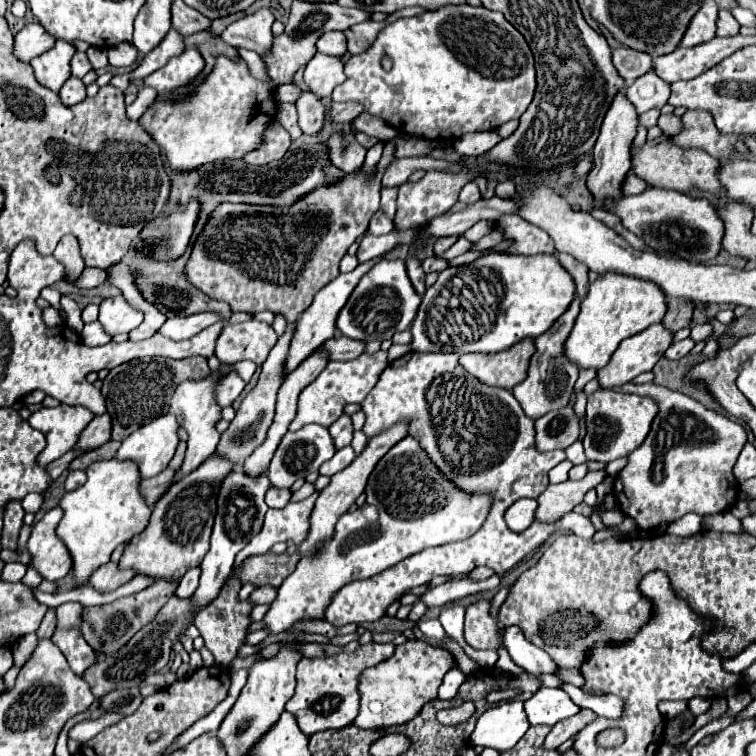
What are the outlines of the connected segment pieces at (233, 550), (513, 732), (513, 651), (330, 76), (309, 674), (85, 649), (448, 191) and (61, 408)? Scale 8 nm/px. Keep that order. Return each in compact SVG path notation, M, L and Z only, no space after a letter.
M232 470L220 484L220 492L218 492L218 510L216 510L216 518L214 518L214 528L212 528L212 538L210 538L210 550L204 556L200 568L202 568L202 576L200 576L200 586L194 592L194 606L202 606L212 602L218 592L220 586L224 582L224 578L228 576L236 554L260 532L262 522L264 522L264 514L268 510L266 502L264 502L264 494L270 486L270 480L266 474L260 476L250 476L242 470Z
M501 702L479 717L470 742L506 752L514 748L514 744L526 734L528 728L530 722L524 712L524 702Z
M508 626L504 630L504 646L508 654L512 656L512 660L518 666L522 666L526 672L530 674L540 674L540 672L554 674L556 672L554 660L544 650L530 644L518 626Z
M316 52L314 58L306 64L304 82L316 98L328 100L332 90L344 82L344 62L336 56Z
M364 644L354 654L334 654L326 658L302 658L296 670L296 694L288 700L286 710L292 712L300 724L300 730L306 736L312 736L320 730L338 730L354 722L358 716L360 694L358 694L358 678L360 674L374 664L390 658L394 654L394 644Z
M66 602L56 608L56 630L52 642L66 656L70 668L84 676L84 672L96 664L96 654L82 636L82 606L78 602Z
M426 172L426 176L418 182L406 182L398 188L398 210L394 216L394 224L398 230L418 230L418 228L426 228L430 224L432 218L448 212L456 200L458 200L458 192L462 190L464 184L468 184L470 174L460 172L460 174L446 174L446 172Z
M58 404L56 408L40 408L38 412L32 412L28 424L40 430L46 438L46 448L38 454L36 464L46 466L72 450L78 434L88 426L92 418L92 412L88 412L86 408L68 404Z

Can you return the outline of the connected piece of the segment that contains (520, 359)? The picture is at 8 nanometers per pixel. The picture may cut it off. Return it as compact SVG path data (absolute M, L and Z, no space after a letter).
M520 340L520 344L496 354L462 354L460 364L482 384L512 390L526 378L534 352L534 340Z

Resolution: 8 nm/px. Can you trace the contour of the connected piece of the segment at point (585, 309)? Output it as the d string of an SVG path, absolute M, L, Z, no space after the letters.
M622 274L604 278L600 276L596 282L590 284L588 294L580 304L580 314L574 322L570 336L564 342L564 356L578 368L600 370L608 364L610 356L624 338L634 336L646 330L648 326L662 322L664 314L664 294L656 284Z

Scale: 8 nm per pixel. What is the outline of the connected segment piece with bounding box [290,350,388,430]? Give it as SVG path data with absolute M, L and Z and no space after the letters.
M382 350L376 354L366 352L364 356L350 360L350 362L330 362L324 368L324 372L300 392L298 412L290 424L290 430L300 430L302 426L312 424L312 422L320 426L330 426L332 422L336 422L336 418L342 416L346 404L352 404L352 402L360 404L368 396L368 392L376 386L376 380L384 372L386 366L388 366L388 356Z

